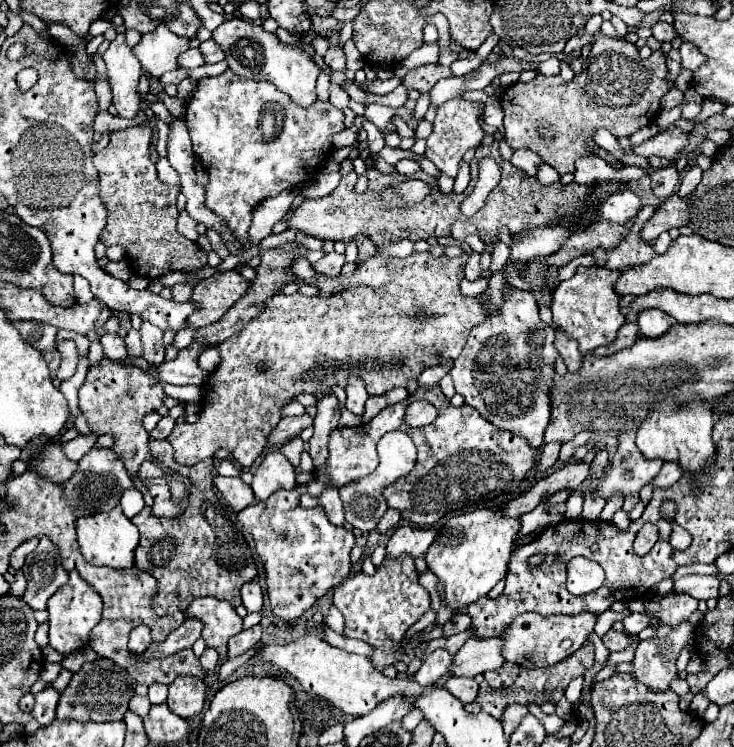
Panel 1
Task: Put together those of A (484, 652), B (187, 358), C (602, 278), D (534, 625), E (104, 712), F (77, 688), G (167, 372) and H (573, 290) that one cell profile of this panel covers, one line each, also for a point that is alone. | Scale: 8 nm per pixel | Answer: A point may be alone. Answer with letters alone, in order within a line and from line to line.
A
B G
C H
D
E F

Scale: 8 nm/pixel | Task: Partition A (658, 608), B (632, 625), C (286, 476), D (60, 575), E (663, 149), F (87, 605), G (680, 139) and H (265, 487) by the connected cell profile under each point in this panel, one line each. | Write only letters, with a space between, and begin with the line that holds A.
A
B
C H
D
E G
F

